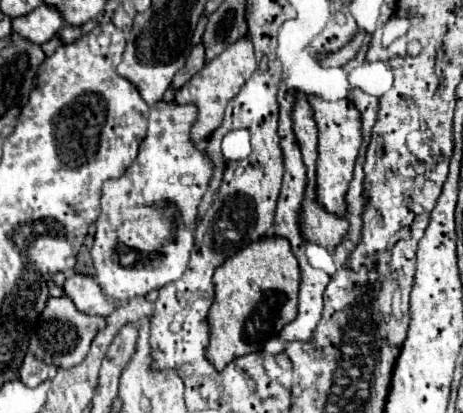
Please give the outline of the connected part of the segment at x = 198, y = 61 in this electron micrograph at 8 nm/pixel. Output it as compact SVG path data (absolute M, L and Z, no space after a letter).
M196 44L196 46L192 48L192 54L188 56L188 66L184 66L184 70L180 70L180 74L176 74L176 78L174 78L172 86L174 86L174 88L184 86L192 76L196 76L196 74L202 70L202 66L204 66L204 64L206 64L204 44Z

